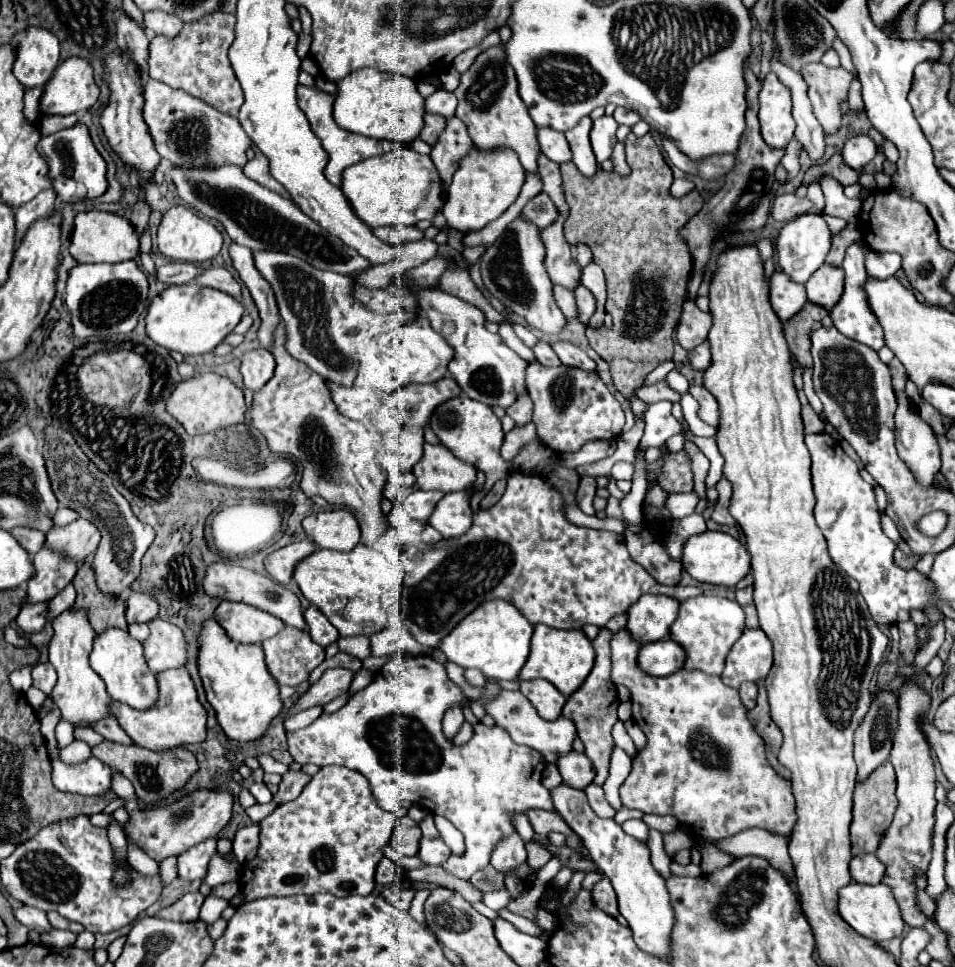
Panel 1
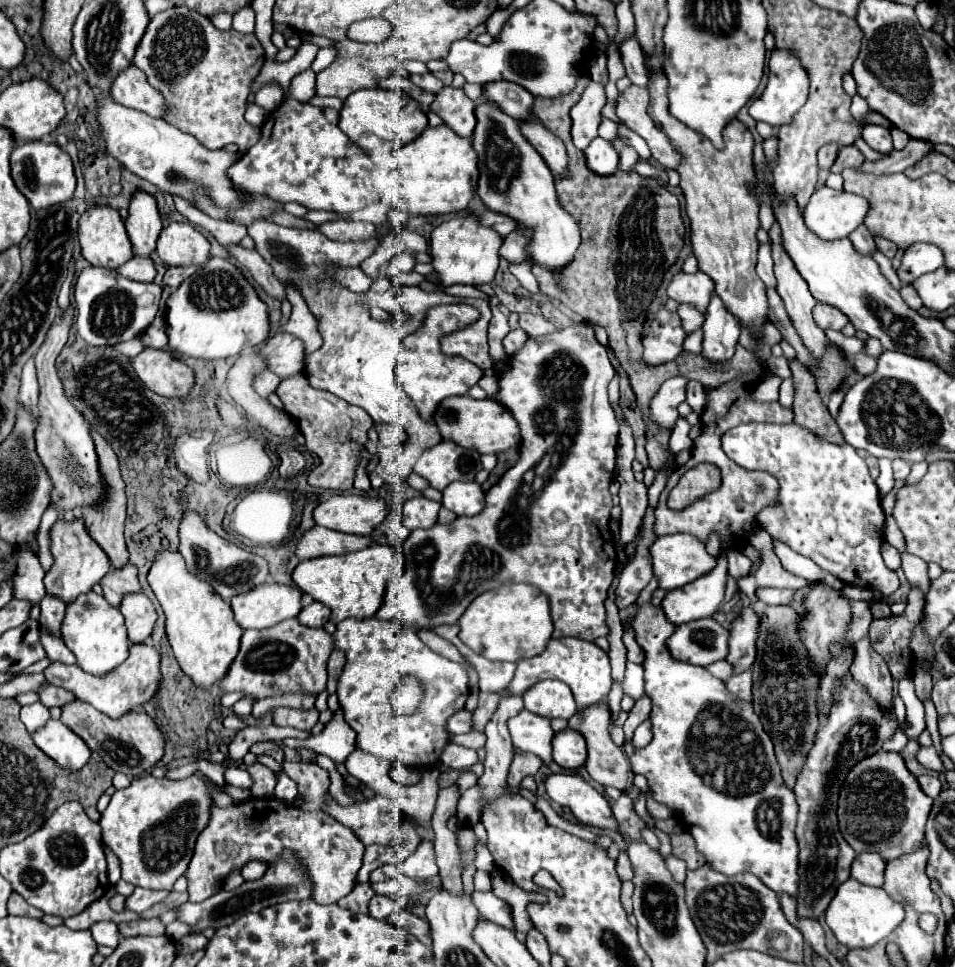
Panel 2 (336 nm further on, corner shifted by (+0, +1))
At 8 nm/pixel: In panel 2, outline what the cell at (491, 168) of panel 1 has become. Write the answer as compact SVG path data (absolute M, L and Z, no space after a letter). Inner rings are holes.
M471 213L461 219L451 219L441 223L431 233L431 265L443 285L485 285L495 279L499 267L499 247L503 237L489 227L481 227L477 223L477 215Z

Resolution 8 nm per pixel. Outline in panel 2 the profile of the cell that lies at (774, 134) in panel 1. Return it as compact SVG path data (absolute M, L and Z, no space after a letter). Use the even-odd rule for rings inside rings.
M775 49L769 59L769 83L763 95L749 107L749 115L755 121L765 121L773 127L781 127L789 123L789 119L793 119L799 107L807 101L807 93L809 93L809 75L803 69L799 57L789 49Z

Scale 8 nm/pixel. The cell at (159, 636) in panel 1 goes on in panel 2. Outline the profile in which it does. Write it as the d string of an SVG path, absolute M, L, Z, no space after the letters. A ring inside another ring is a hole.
M131 593L121 599L119 605L123 617L125 617L125 627L127 627L127 637L131 643L143 643L157 621L157 613L149 597L143 593Z

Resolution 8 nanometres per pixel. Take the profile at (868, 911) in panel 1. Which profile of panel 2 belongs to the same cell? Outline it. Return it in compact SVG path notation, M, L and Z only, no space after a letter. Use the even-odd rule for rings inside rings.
M847 879L837 889L837 893L825 913L825 921L827 921L829 929L833 931L835 939L849 949L873 947L875 943L889 937L893 933L893 929L903 921L903 917L905 917L905 911L901 909L901 905L897 901L893 901L883 889L863 885L855 879Z

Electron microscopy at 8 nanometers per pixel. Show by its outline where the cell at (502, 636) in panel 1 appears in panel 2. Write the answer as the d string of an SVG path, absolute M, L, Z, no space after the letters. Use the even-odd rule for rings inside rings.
M507 583L473 599L459 619L461 641L491 661L521 661L539 655L553 633L551 603L545 593L529 583Z

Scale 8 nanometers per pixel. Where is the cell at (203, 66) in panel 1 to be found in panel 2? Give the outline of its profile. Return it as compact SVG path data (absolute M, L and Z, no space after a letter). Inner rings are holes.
M173 7L173 9L167 9L167 11L159 13L159 15L155 15L155 17L149 21L149 25L147 25L147 29L145 29L145 33L143 33L143 37L141 37L141 43L137 45L135 57L133 57L133 63L147 75L149 83L163 95L165 105L167 105L167 115L165 115L165 121L167 121L167 123L175 125L175 127L181 129L181 131L191 133L193 137L197 137L197 141L199 141L203 147L207 147L207 149L211 149L211 151L213 151L213 149L223 149L227 143L235 143L235 145L239 147L239 153L241 153L241 155L243 155L253 143L257 143L257 139L259 139L259 129L251 127L251 125L243 119L243 113L245 113L245 109L247 109L247 97L249 97L249 93L251 93L251 81L259 75L263 61L265 61L265 57L263 57L263 47L261 47L261 43L257 41L257 37L255 37L253 33L243 34L234 29L230 29L229 31L219 30L207 17L203 17L203 15L199 15L197 11L191 11L191 9L187 9L187 7Z

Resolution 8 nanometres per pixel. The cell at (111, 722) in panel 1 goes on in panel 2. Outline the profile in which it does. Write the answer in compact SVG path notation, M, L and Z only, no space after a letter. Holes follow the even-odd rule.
M43 683L43 685L39 687L37 695L39 695L39 701L41 701L45 707L63 707L65 703L69 703L69 701L75 699L73 693L61 689L61 687L53 687L53 685L49 685L49 683Z

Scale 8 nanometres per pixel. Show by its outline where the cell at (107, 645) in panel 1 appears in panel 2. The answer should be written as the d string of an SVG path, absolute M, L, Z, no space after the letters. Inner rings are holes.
M95 591L81 593L75 601L67 603L65 619L61 623L61 637L77 657L77 665L93 675L105 675L105 671L111 671L113 667L123 663L129 655L129 645L131 645L125 635L125 623L121 611L109 605L105 597Z

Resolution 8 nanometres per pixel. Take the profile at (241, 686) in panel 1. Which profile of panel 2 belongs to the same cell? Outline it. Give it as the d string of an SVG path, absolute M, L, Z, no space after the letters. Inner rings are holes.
M179 551L157 553L149 569L149 585L163 607L165 633L183 673L189 675L195 685L205 689L213 683L219 683L221 675L225 675L225 671L229 669L229 663L233 663L233 659L237 657L239 641L243 635L243 629L233 619L231 605L223 601L213 591L213 587L209 587L209 583L197 579L197 575L187 571L187 565Z

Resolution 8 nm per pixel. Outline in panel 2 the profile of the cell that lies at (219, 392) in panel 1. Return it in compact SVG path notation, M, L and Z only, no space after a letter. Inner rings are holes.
M145 347L131 359L131 365L141 383L161 397L185 397L195 383L193 371L169 351Z

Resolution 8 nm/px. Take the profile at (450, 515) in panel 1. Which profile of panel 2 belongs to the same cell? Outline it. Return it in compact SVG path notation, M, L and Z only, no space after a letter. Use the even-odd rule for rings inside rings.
M475 481L451 483L443 491L443 505L457 515L477 515L485 507L485 493Z

